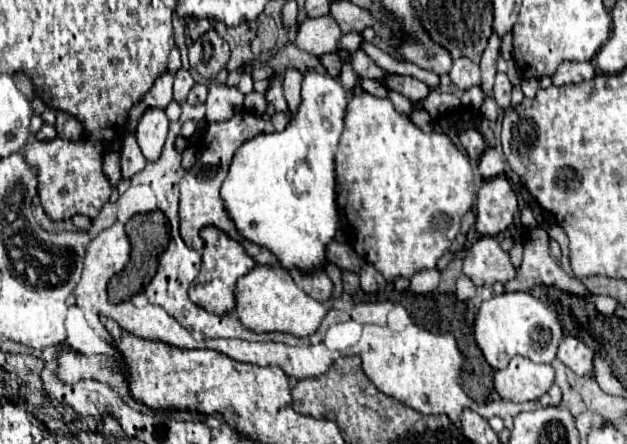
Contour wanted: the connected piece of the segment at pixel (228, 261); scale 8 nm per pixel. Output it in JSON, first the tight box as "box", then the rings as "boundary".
{"box":[188,227,256,315],"boundary":[[[206,227],[202,229],[200,237],[204,239],[204,253],[202,253],[202,267],[198,277],[194,279],[194,283],[188,289],[188,295],[192,299],[192,303],[200,305],[202,309],[206,309],[208,313],[214,315],[224,315],[228,311],[234,309],[234,287],[238,277],[246,275],[256,263],[254,259],[242,249],[242,245],[238,245],[234,239],[230,239],[226,233],[222,233],[220,229],[214,227]]]}

